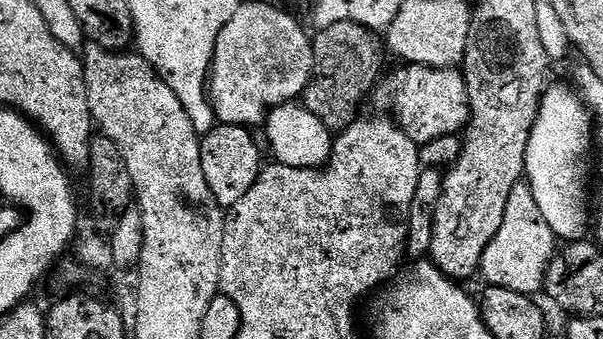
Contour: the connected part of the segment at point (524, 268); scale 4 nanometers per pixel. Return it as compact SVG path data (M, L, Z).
M520 181L513 185L513 193L509 193L501 229L497 229L497 235L489 241L483 253L479 266L484 279L482 282L501 289L513 289L513 293L534 296L535 291L544 290L547 266L556 254L557 240L553 229L549 229L545 217L541 217L541 209L537 209L537 201L533 201L529 184Z

